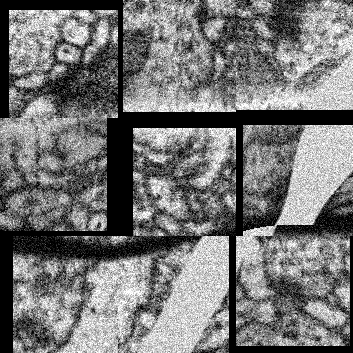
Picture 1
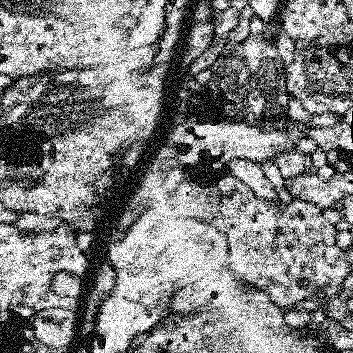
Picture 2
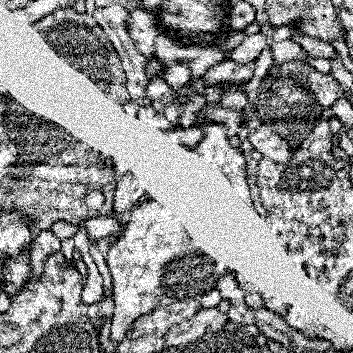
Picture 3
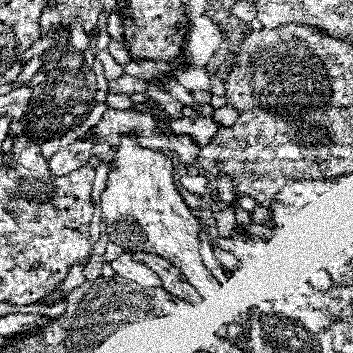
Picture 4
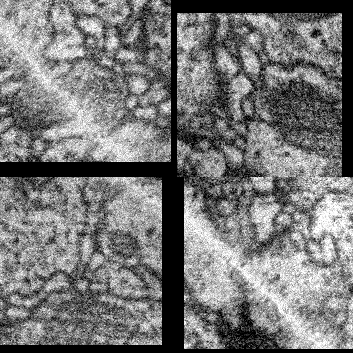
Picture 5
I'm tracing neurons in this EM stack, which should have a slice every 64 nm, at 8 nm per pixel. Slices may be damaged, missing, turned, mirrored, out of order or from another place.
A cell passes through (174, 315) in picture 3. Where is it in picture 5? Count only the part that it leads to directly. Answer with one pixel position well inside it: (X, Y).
(157, 292)

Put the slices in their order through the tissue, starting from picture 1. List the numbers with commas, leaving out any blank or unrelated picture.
1, 2, 5, 4, 3

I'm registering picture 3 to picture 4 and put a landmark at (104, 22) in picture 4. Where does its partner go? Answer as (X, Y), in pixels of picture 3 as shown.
(256, 9)

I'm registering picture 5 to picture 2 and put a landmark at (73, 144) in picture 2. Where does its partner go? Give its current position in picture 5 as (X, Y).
(300, 154)

